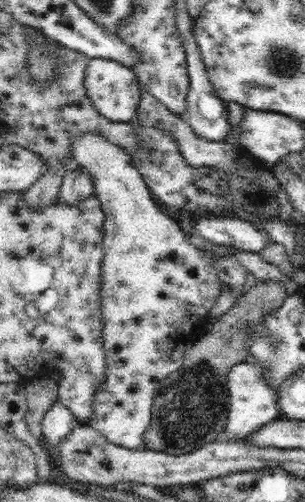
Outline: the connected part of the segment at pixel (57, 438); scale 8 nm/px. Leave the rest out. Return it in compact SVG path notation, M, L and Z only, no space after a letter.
M55 400L51 408L45 412L42 422L42 446L50 456L52 466L61 469L61 458L59 458L59 446L65 442L70 432L82 422L69 412L69 407L61 400Z

